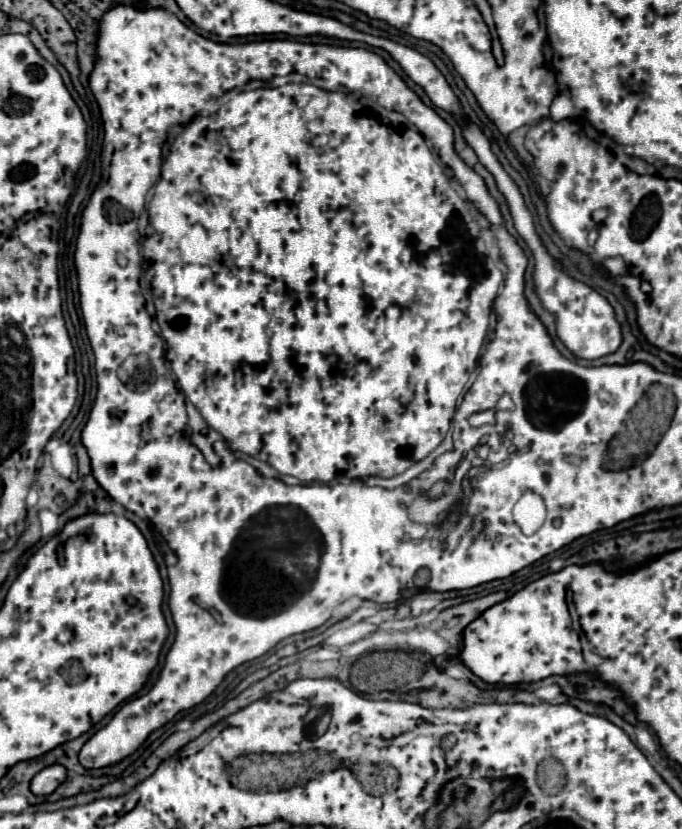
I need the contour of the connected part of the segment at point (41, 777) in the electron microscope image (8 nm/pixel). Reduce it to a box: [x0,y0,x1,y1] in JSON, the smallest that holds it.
[31,764,67,796]

